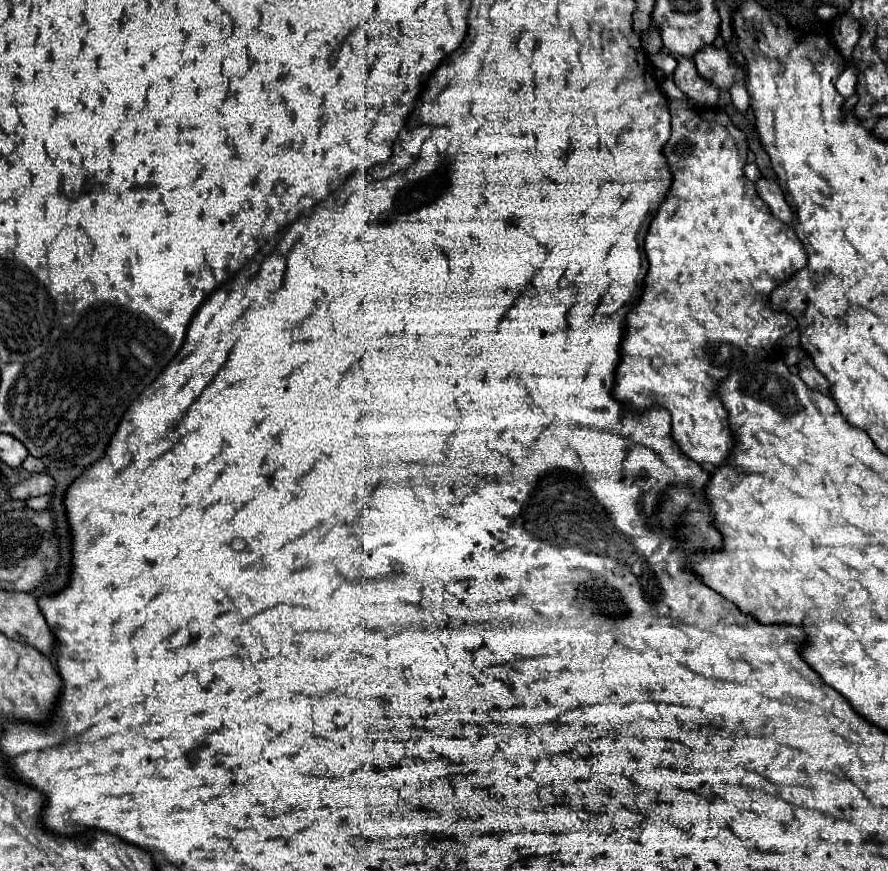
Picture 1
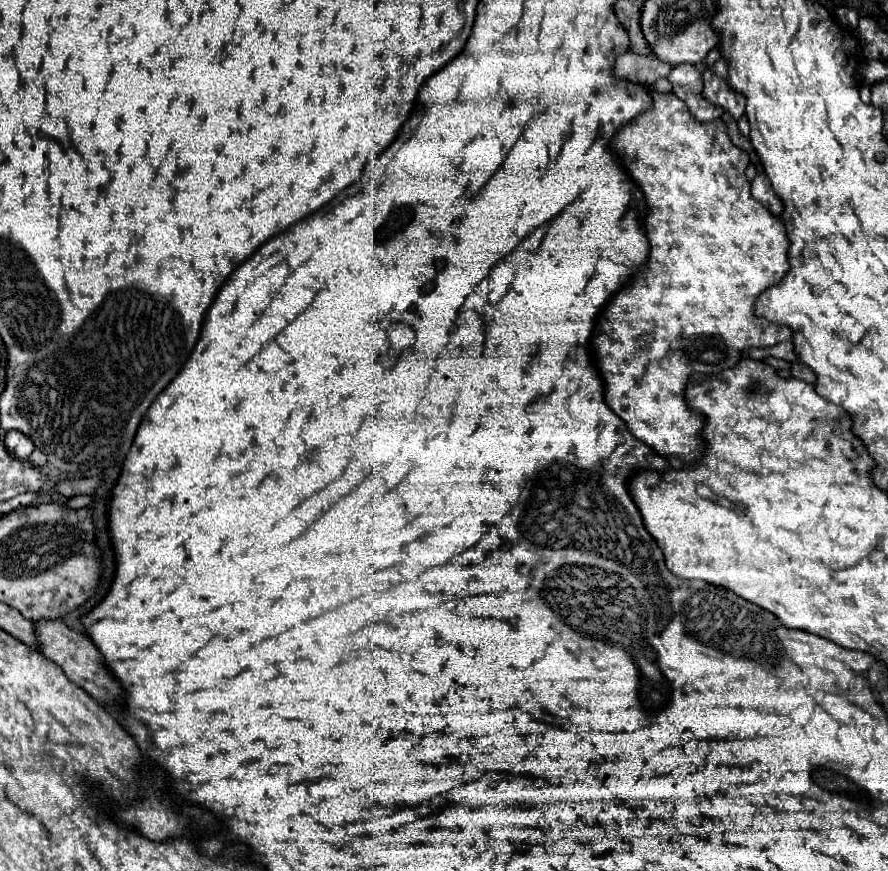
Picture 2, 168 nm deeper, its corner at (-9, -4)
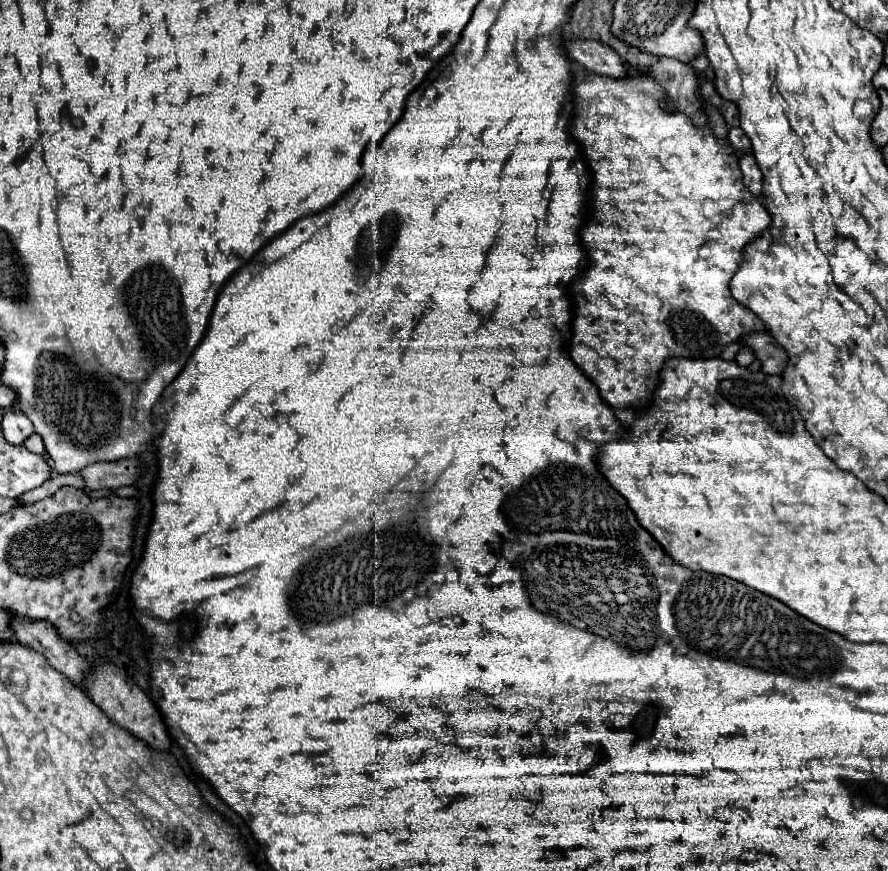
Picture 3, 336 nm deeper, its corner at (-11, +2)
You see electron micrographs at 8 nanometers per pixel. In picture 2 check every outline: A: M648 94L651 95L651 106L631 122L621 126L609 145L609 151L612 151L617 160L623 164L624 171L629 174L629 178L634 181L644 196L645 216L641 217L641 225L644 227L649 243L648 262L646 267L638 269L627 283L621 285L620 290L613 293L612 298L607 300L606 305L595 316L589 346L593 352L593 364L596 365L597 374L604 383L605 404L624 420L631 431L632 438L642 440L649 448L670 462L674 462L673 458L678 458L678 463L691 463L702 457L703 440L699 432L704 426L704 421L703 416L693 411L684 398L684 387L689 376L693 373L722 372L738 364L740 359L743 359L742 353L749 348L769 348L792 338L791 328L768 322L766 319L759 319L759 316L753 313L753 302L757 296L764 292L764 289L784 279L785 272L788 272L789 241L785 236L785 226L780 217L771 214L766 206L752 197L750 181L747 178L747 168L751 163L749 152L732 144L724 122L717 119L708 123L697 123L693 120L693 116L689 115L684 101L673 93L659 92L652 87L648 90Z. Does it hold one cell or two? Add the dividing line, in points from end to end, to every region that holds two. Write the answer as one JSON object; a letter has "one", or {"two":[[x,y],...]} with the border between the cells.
{"A":"one"}

